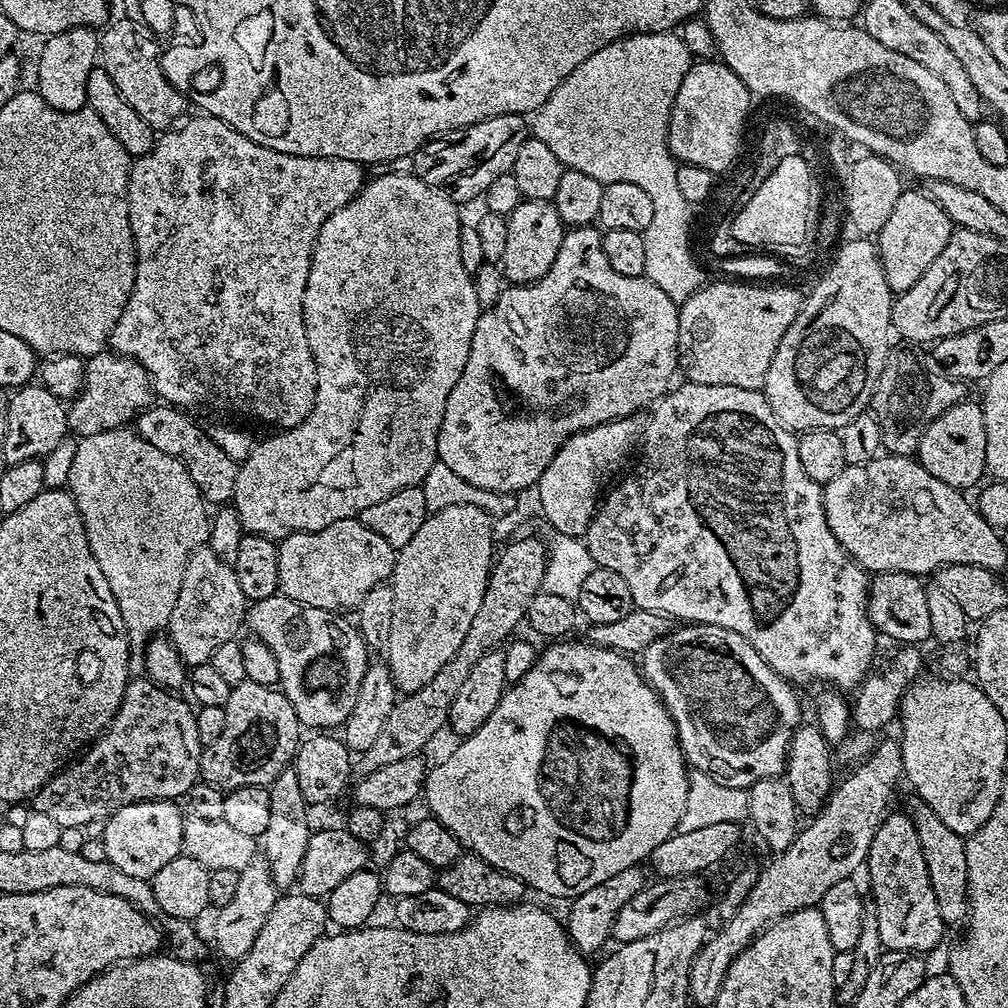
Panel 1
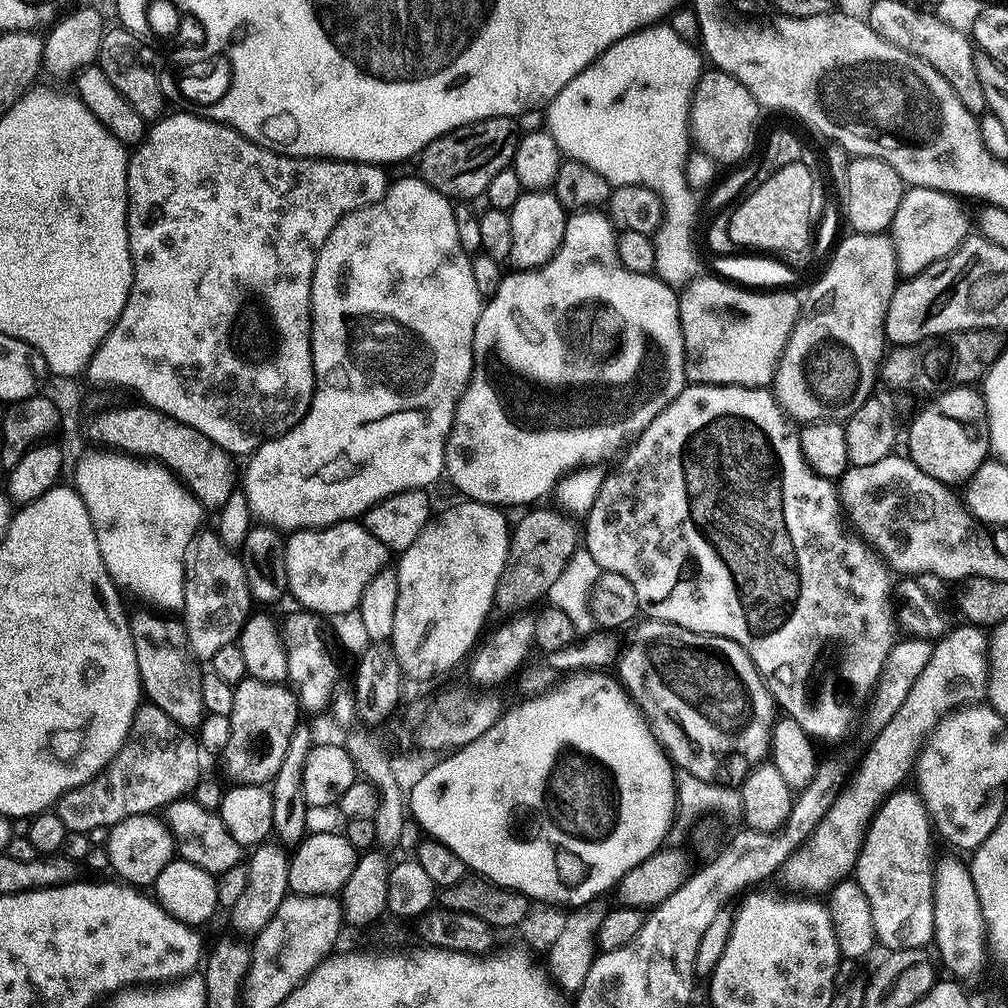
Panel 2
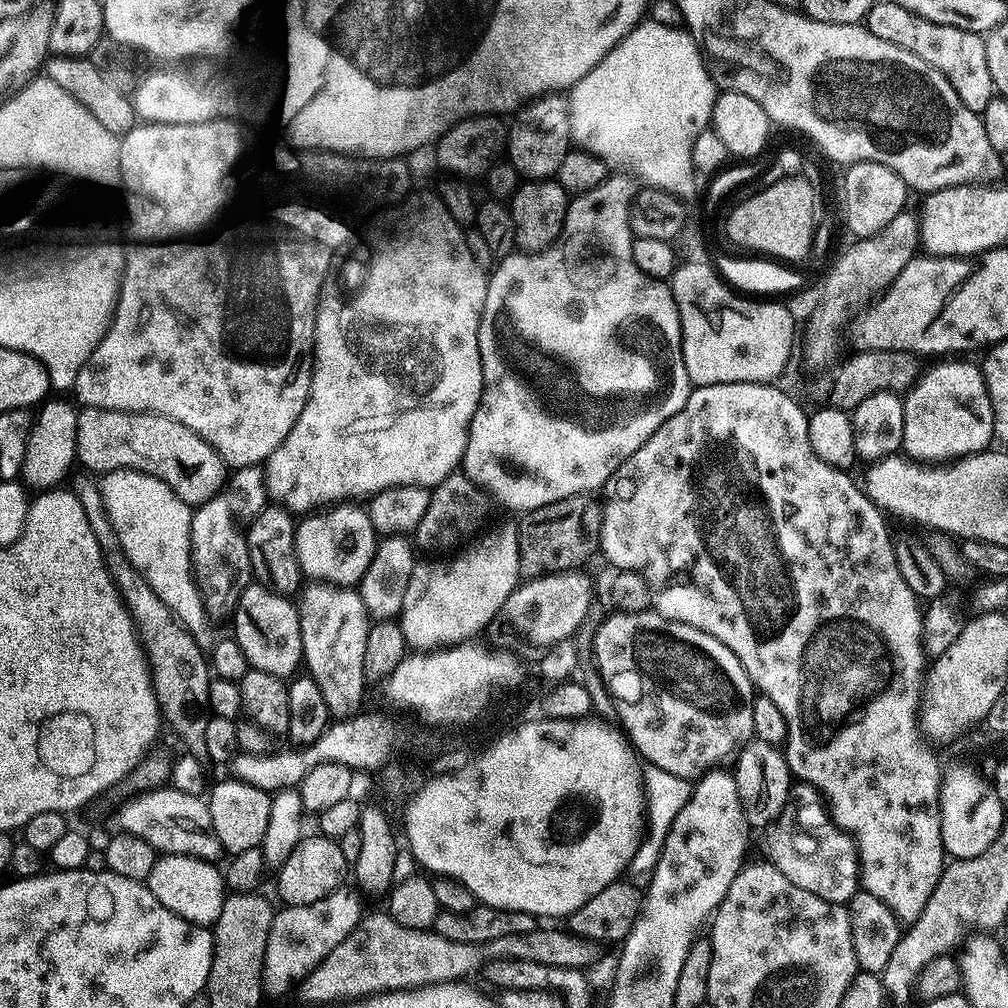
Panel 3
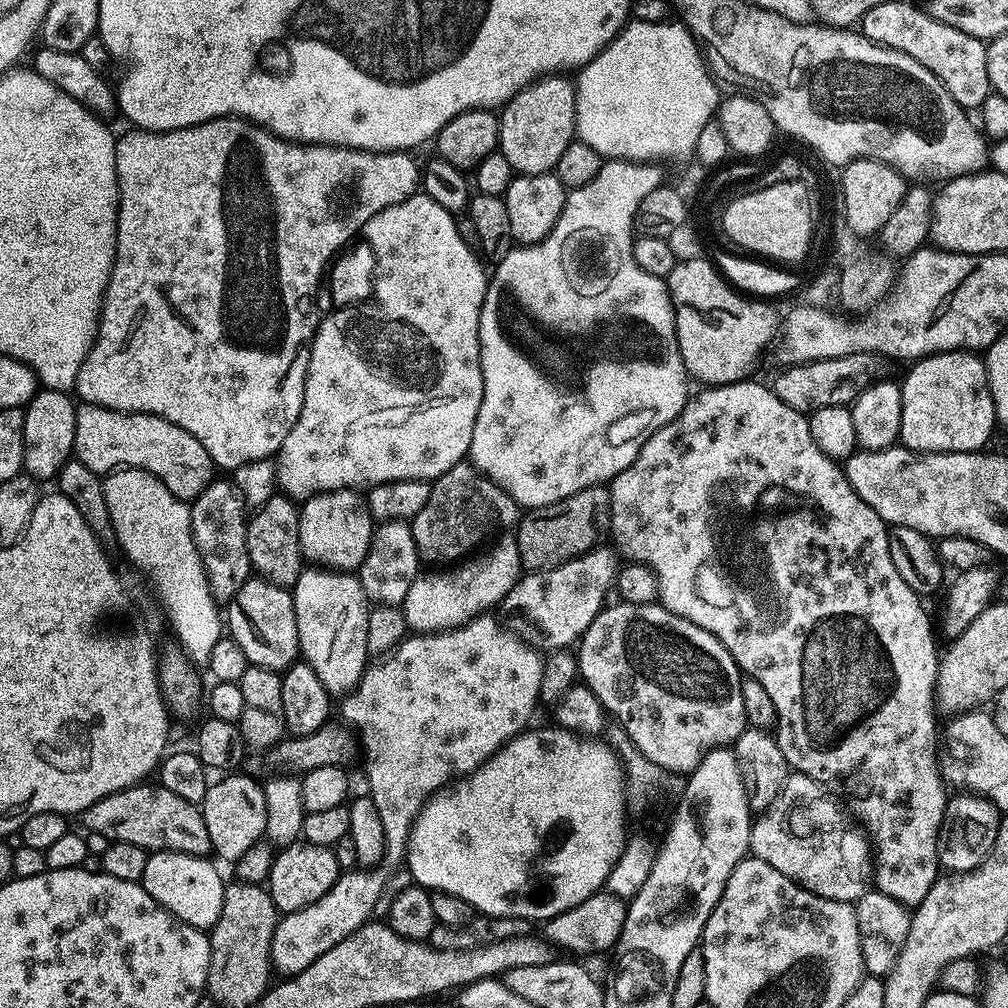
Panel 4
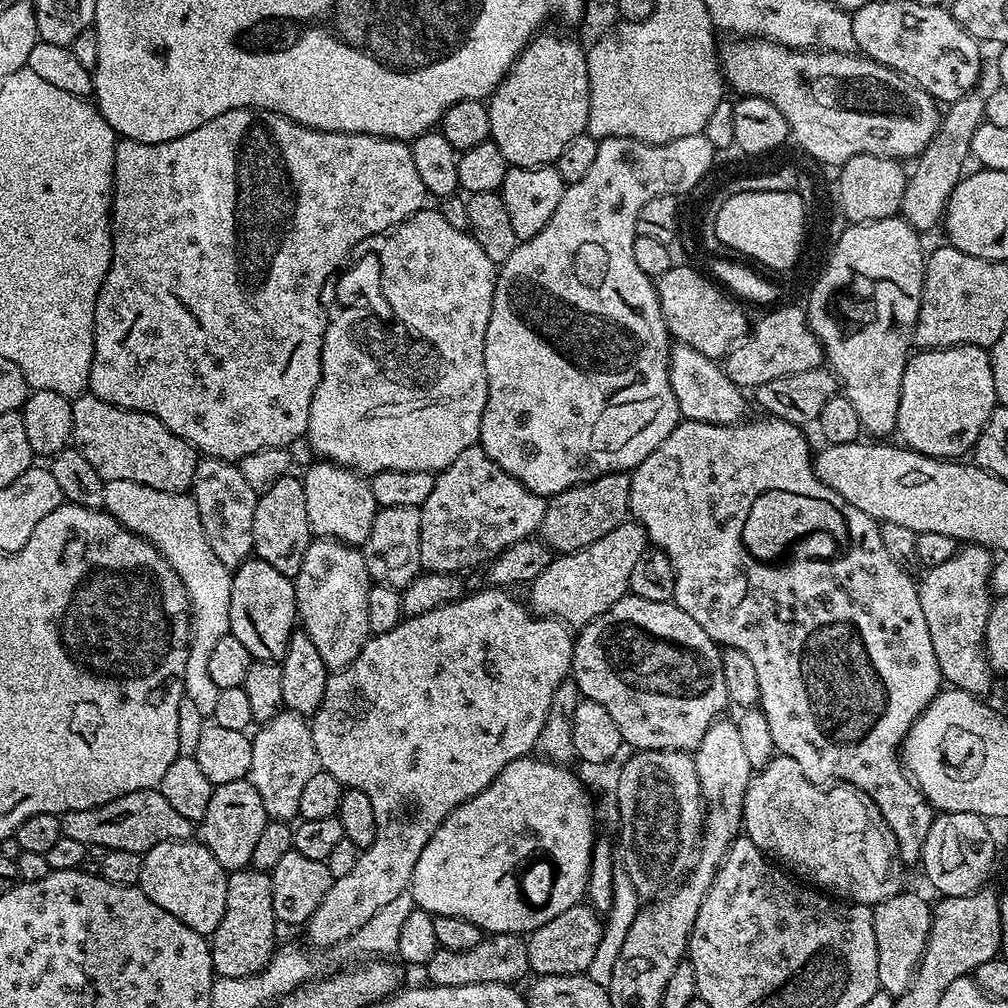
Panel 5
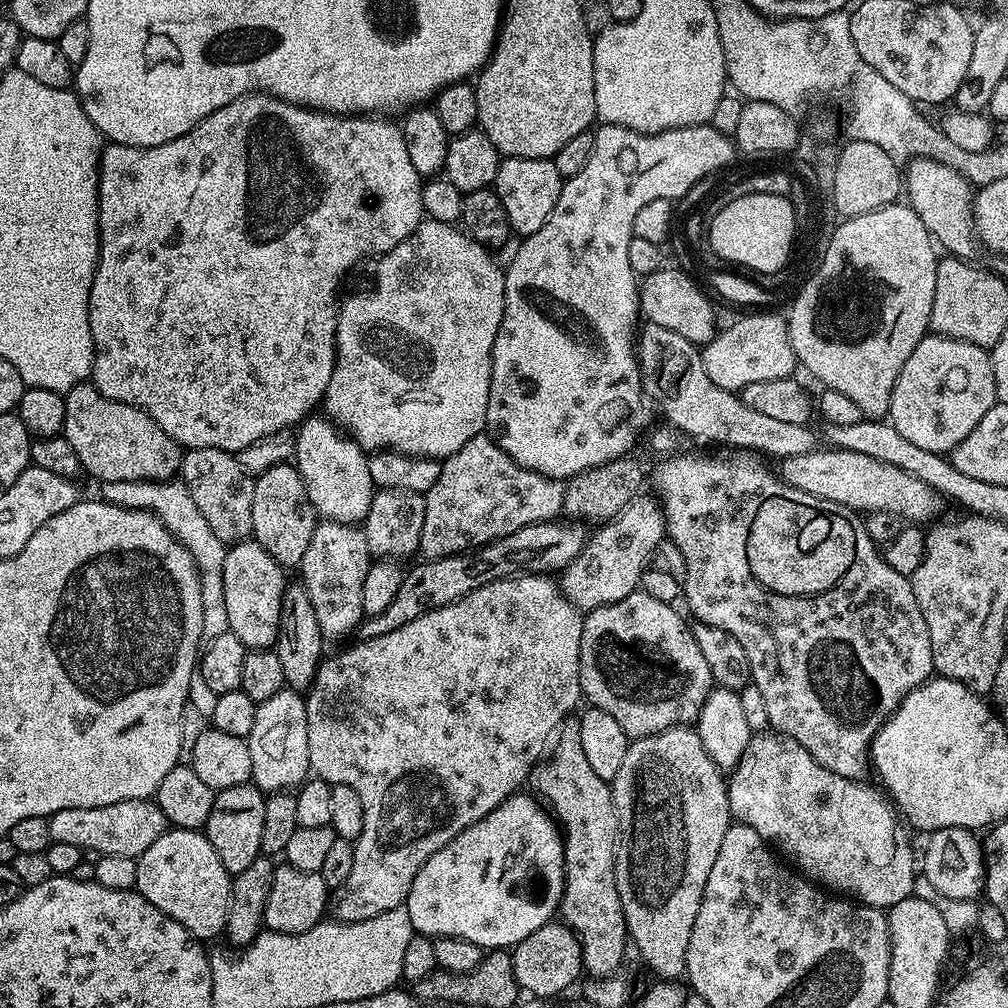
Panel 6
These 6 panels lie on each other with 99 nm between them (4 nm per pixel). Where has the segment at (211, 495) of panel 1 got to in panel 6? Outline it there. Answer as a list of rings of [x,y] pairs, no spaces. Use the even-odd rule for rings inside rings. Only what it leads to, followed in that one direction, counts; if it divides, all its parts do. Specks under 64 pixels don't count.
[[[91,382],[74,386],[63,398],[66,418],[62,435],[74,446],[81,469],[97,476],[97,481],[170,480],[179,473],[184,460],[182,445],[142,410],[106,398]]]

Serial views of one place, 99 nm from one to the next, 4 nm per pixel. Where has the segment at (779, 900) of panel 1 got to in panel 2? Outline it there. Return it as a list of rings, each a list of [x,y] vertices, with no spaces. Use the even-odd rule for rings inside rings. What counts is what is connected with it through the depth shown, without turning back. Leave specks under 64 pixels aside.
[[[961,623],[961,628],[949,627],[943,636],[935,641],[933,654],[930,660],[923,667],[922,674],[918,680],[910,687],[910,692],[906,695],[906,700],[902,706],[898,707],[898,712],[894,714],[888,722],[880,729],[868,748],[868,753],[864,756],[864,761],[860,764],[860,769],[856,772],[856,777],[847,781],[846,787],[837,795],[833,805],[830,806],[825,816],[818,822],[815,831],[810,837],[809,846],[797,848],[795,854],[786,861],[782,869],[782,877],[788,884],[797,884],[799,891],[804,894],[827,893],[833,884],[845,879],[855,869],[856,859],[860,853],[860,843],[864,841],[866,825],[872,819],[882,797],[891,790],[901,787],[904,779],[909,778],[913,771],[916,757],[919,756],[925,743],[936,731],[936,727],[949,714],[955,713],[961,706],[976,706],[987,697],[988,694],[988,656],[990,636],[983,627]]]

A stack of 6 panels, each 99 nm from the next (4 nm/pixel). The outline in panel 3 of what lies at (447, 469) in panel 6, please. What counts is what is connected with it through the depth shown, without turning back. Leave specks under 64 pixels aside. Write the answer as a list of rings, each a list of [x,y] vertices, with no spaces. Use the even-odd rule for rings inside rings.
[[[464,471],[451,472],[431,489],[431,493],[430,506],[426,506],[426,514],[422,514],[422,522],[418,522],[414,533],[417,549],[425,548],[428,554],[448,554],[471,541],[485,527],[490,497]]]

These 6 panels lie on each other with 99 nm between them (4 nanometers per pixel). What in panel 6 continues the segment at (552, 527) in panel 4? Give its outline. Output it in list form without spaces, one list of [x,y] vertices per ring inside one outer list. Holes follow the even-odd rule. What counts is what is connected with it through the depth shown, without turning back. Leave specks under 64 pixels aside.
[[[631,455],[620,456],[602,466],[594,466],[567,481],[564,490],[563,515],[572,522],[603,526],[615,519],[645,491],[644,468]]]

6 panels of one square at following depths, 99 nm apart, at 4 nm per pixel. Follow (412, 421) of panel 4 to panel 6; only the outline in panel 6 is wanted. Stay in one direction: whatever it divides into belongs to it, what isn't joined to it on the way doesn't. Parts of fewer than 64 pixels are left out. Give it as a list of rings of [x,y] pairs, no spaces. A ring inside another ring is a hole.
[[[425,219],[417,228],[420,229],[420,234],[412,240],[412,244],[394,246],[389,252],[379,257],[378,263],[380,264],[375,265],[374,271],[380,276],[380,289],[376,292],[376,300],[372,300],[372,308],[368,308],[368,312],[364,312],[360,320],[364,320],[364,324],[396,324],[396,335],[404,336],[407,340],[405,344],[400,345],[400,348],[416,348],[416,356],[420,356],[420,360],[428,360],[428,340],[432,340],[432,352],[436,352],[436,368],[432,368],[432,376],[424,380],[428,388],[424,388],[424,392],[416,392],[416,396],[400,396],[400,392],[396,392],[396,372],[388,372],[388,368],[368,368],[368,372],[360,372],[360,368],[356,368],[356,372],[348,372],[348,368],[340,368],[340,372],[334,372],[330,378],[330,386],[324,395],[322,408],[337,428],[346,432],[365,450],[395,450],[405,452],[407,456],[428,456],[432,460],[443,461],[458,450],[462,450],[462,446],[466,446],[470,438],[481,435],[488,423],[486,406],[490,398],[492,351],[494,338],[498,338],[498,326],[504,317],[504,268],[492,261],[493,253],[489,249],[473,240],[459,227]],[[420,336],[428,336],[428,340],[424,340],[424,344],[416,344]]]

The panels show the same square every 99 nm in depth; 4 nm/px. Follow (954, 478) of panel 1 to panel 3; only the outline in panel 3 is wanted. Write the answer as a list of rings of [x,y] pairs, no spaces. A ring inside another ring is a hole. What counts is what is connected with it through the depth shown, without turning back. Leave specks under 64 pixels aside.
[[[948,358],[945,364],[938,364],[912,385],[910,391],[903,397],[904,402],[904,443],[903,451],[917,462],[927,462],[932,466],[940,466],[945,462],[963,460],[976,452],[985,451],[988,443],[993,443],[996,423],[994,410],[990,402],[988,387],[984,381],[984,373],[972,364],[963,364],[963,359]]]

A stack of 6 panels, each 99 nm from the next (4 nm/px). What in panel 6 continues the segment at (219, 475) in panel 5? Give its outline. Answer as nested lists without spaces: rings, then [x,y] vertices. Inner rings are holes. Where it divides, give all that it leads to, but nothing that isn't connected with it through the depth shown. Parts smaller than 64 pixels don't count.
[[[189,448],[184,452],[179,475],[190,490],[198,510],[210,522],[210,530],[222,538],[225,546],[252,536],[252,511],[254,510],[255,479],[242,470],[239,459],[233,453],[217,448]]]

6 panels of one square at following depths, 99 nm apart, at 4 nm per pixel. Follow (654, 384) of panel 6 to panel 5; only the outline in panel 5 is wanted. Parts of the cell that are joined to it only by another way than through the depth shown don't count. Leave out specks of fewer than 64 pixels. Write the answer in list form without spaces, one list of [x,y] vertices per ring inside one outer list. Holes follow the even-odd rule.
[[[673,343],[668,353],[668,373],[683,419],[711,424],[739,424],[745,419],[744,411],[748,408],[744,401],[745,393],[724,373],[723,367],[713,357],[698,354],[698,350],[685,344]]]

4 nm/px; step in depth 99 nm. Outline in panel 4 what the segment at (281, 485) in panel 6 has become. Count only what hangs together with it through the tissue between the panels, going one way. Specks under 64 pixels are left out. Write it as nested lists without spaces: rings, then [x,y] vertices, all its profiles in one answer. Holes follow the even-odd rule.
[[[277,494],[251,513],[246,530],[246,550],[253,573],[259,579],[268,580],[279,588],[295,588],[306,561],[300,549],[300,509],[293,497]]]

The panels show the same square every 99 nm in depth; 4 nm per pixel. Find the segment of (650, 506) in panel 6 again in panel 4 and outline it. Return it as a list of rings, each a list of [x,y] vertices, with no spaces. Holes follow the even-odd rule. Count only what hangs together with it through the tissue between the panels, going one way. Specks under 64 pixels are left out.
[[[597,546],[557,568],[542,568],[521,575],[504,597],[502,608],[508,612],[521,612],[529,626],[540,631],[541,649],[567,649],[579,641],[590,622],[594,622],[601,608],[605,607],[608,591],[613,591],[621,567],[622,560],[610,549]]]

